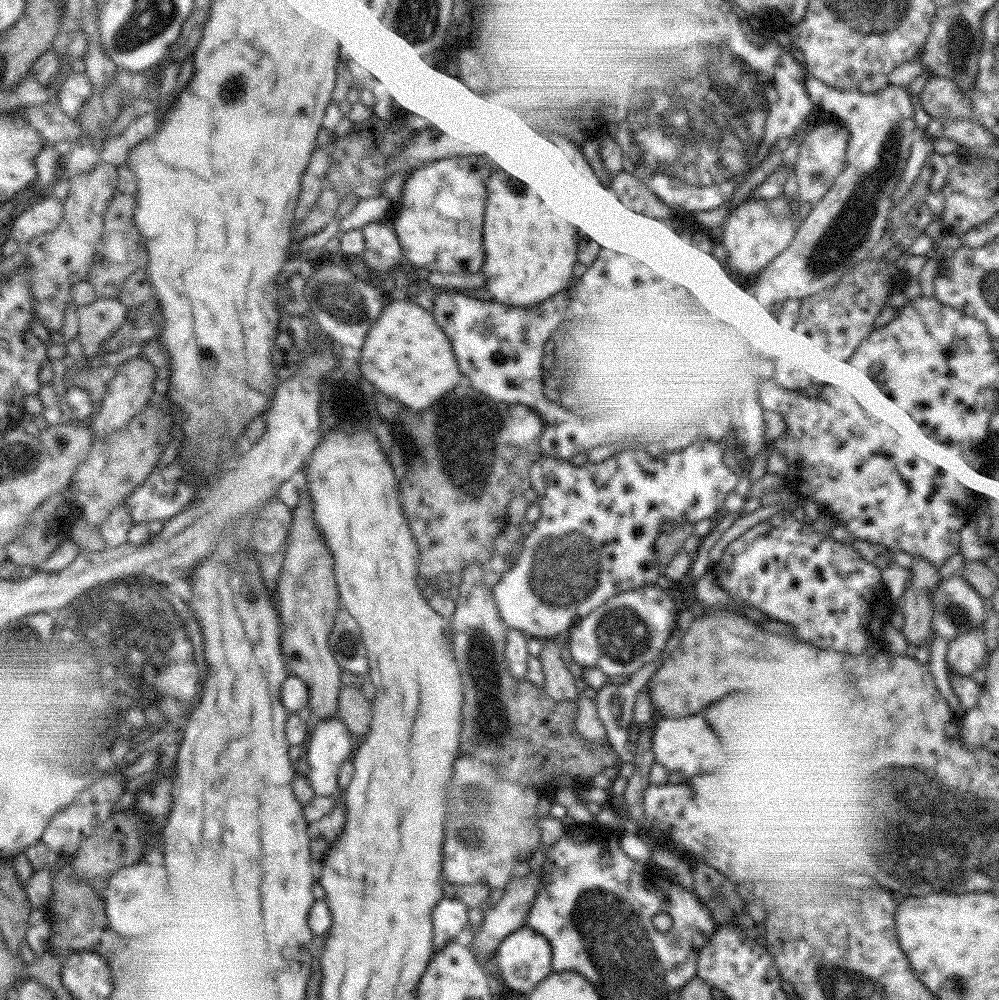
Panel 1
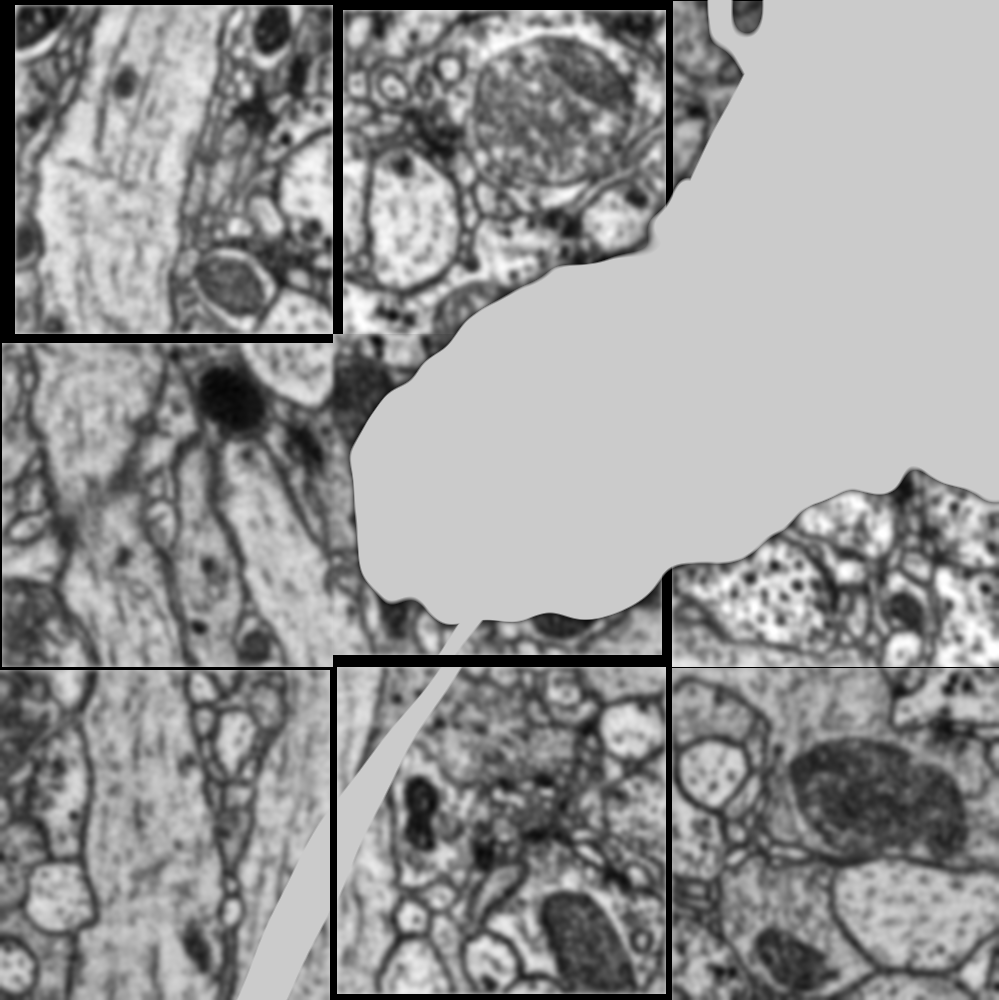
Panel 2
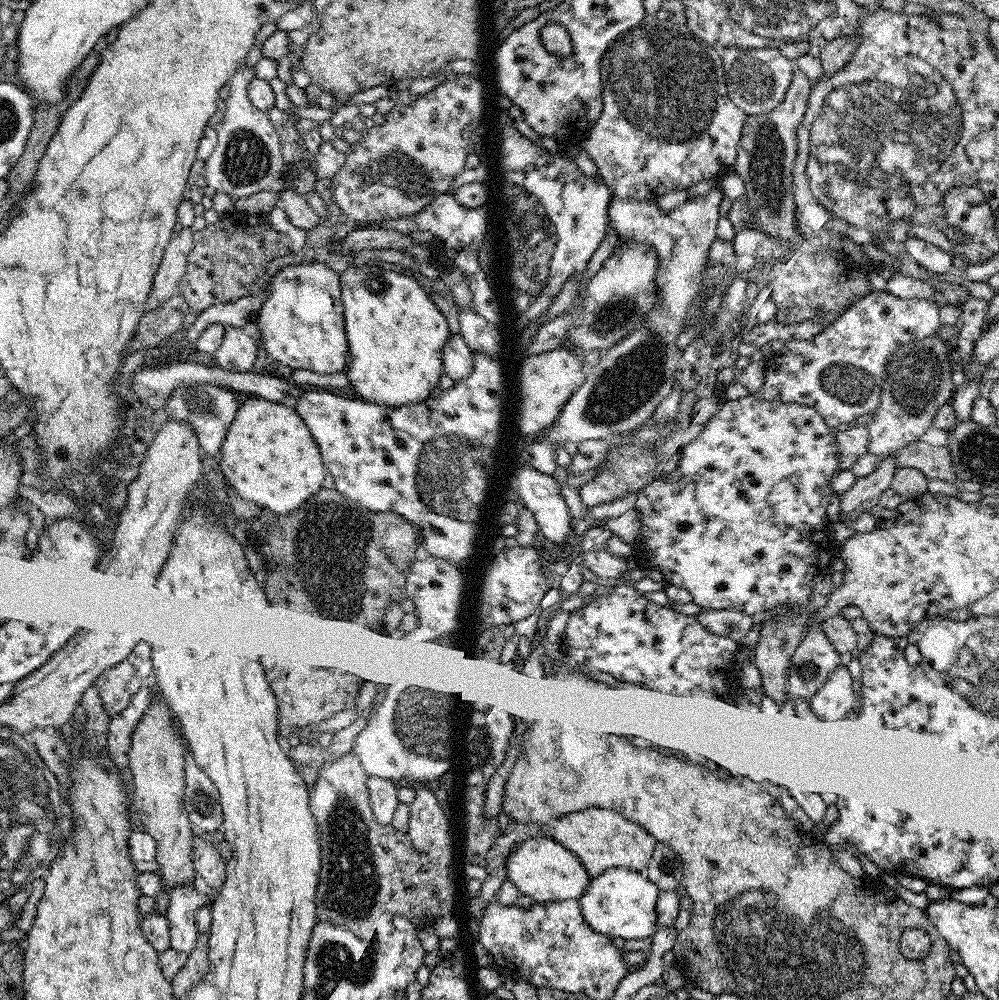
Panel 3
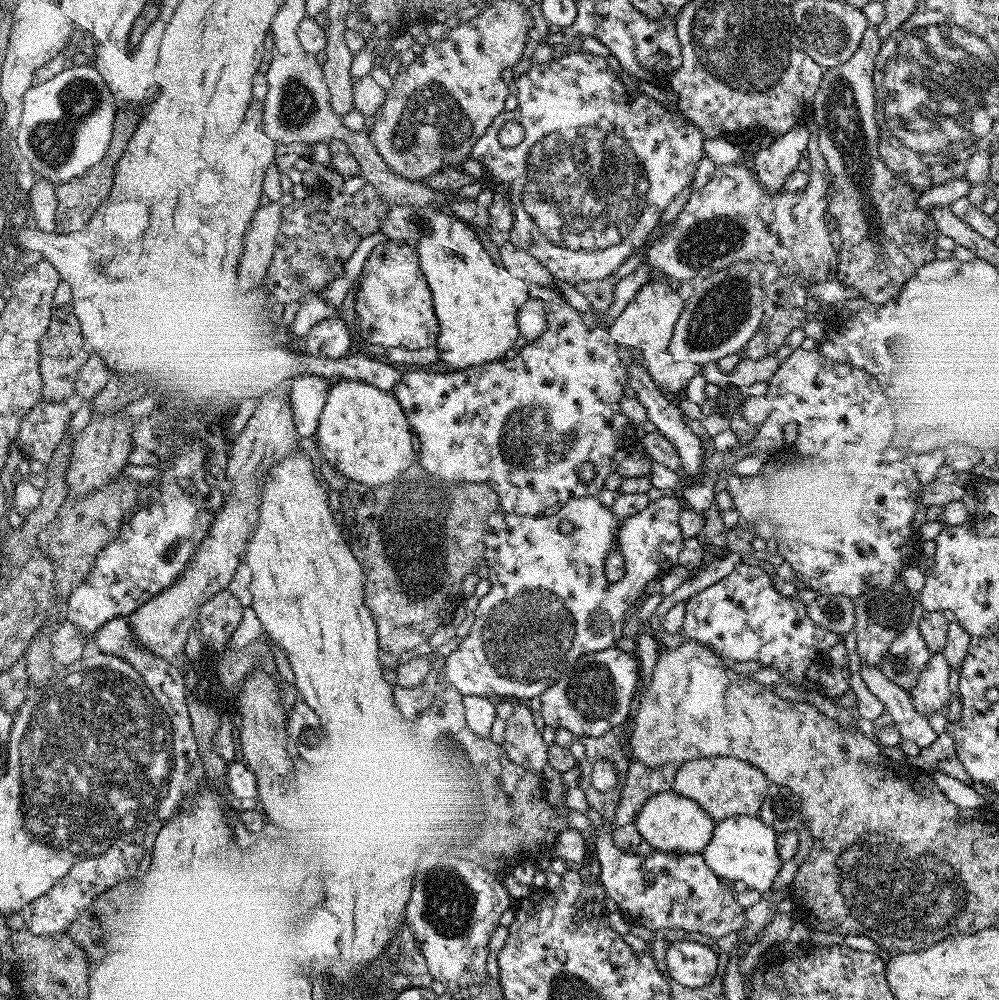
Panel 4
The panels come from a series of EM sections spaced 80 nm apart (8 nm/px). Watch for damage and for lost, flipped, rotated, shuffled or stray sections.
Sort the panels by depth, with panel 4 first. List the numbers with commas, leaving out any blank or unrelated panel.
4, 3, 1, 2

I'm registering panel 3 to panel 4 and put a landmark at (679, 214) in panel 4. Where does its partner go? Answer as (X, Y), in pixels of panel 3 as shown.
(582, 283)

